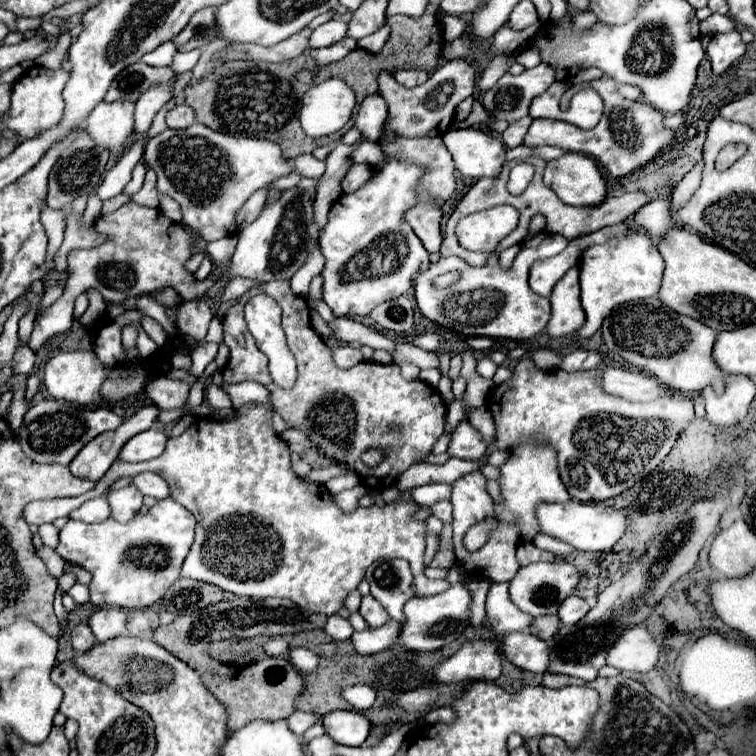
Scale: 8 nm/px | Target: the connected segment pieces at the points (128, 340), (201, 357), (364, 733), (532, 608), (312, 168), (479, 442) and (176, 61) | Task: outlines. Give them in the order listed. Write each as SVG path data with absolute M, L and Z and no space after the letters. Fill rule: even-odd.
M124 326L121 330L121 341L124 348L136 348L136 330L132 326Z
M206 344L206 346L196 346L192 350L192 368L188 370L190 376L200 376L204 372L204 368L214 360L218 352L218 344Z
M336 710L322 718L328 734L344 746L360 746L372 730L372 722L354 710Z
M538 562L528 564L518 570L514 580L510 582L510 598L512 602L530 616L546 616L556 614L560 604L572 594L572 590L578 586L580 574L574 564L568 562Z
M312 154L296 156L294 166L302 176L313 179L319 179L324 174L324 170L326 170L326 164L322 160L316 159Z
M460 422L448 446L448 454L464 460L478 460L486 452L486 442L470 422Z
M198 49L189 52L178 52L170 65L170 68L177 73L190 71L197 64L200 56L201 51Z

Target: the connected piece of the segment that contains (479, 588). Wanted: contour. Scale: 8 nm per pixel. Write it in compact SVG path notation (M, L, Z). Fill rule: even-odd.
M474 578L470 582L470 592L472 592L472 618L470 618L470 624L472 626L482 626L484 624L484 600L486 600L486 594L488 594L488 588L490 588L490 582L484 580L484 578Z

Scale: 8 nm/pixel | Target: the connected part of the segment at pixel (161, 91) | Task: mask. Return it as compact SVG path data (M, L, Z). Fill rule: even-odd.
M180 74L172 76L172 82L168 84L156 84L156 88L148 88L148 92L144 92L138 102L136 102L136 132L148 132L154 116L158 114L158 110L172 100L174 96L174 86L178 82Z

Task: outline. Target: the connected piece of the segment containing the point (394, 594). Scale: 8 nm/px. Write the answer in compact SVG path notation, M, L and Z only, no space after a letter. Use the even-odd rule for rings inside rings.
M376 560L366 570L372 596L386 608L390 618L404 622L404 604L416 596L414 578L406 560Z

